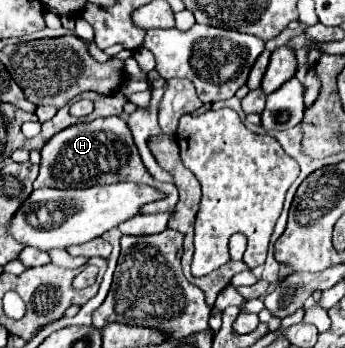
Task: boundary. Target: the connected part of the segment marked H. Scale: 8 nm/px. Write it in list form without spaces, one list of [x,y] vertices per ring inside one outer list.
[[[108,116],[108,118],[96,118],[90,122],[78,122],[68,126],[68,130],[60,130],[60,134],[52,136],[44,148],[42,148],[42,160],[40,160],[40,174],[34,180],[34,188],[90,188],[94,184],[112,184],[112,182],[138,182],[138,184],[150,184],[154,188],[160,188],[168,194],[168,198],[160,202],[152,202],[144,206],[144,214],[150,212],[164,212],[174,210],[178,196],[174,184],[158,182],[150,176],[146,166],[142,164],[142,158],[138,154],[138,148],[134,144],[132,132],[124,118],[120,116]]]

